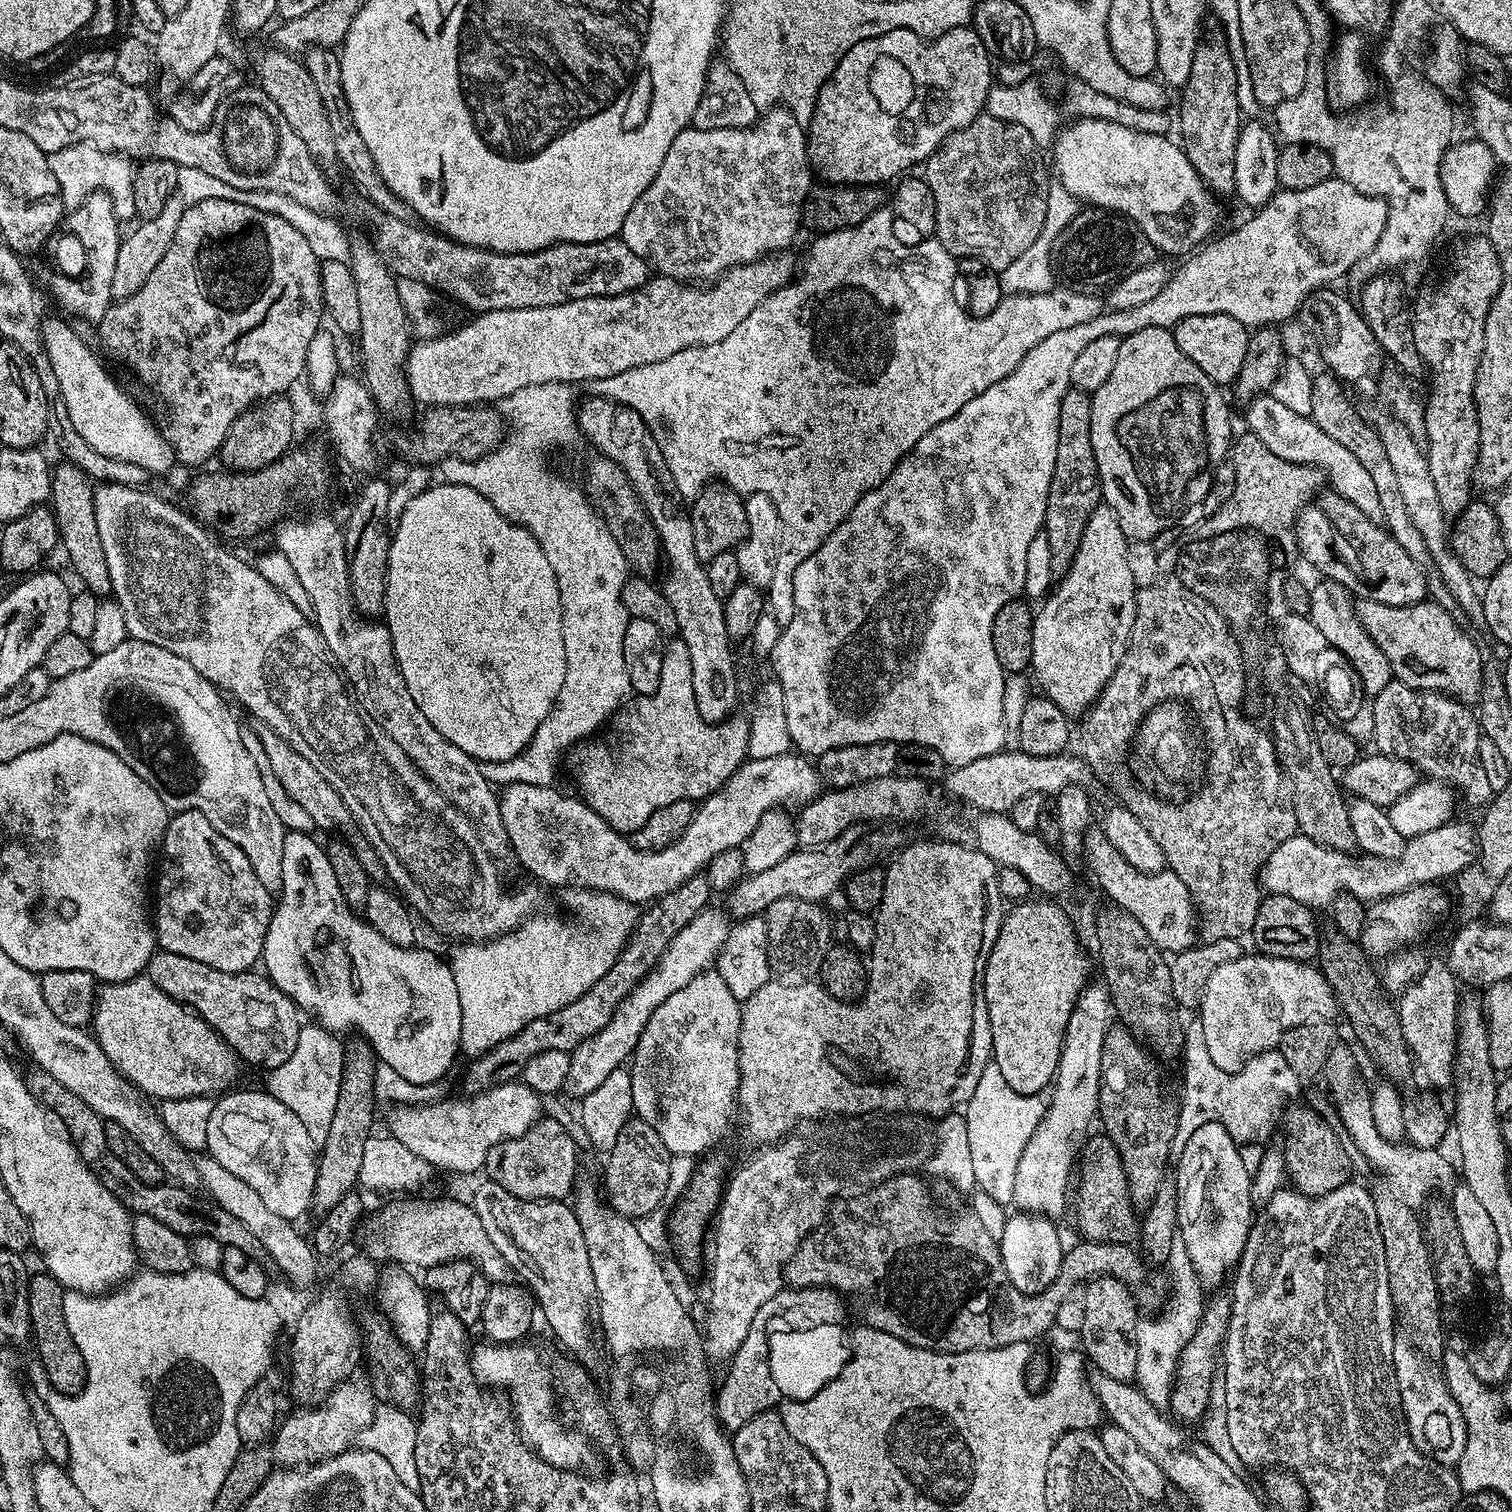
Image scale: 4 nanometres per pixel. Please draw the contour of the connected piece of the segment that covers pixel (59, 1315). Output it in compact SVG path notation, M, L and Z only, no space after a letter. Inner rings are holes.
M47 1270L33 1271L28 1277L28 1297L30 1298L30 1322L34 1349L40 1355L40 1364L44 1367L44 1376L48 1384L65 1398L71 1398L84 1388L86 1373L84 1359L72 1340L70 1330L66 1326L64 1313L65 1287L59 1284Z

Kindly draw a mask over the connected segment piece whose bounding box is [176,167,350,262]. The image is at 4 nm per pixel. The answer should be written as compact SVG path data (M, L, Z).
M178 167L178 186L176 187L185 205L206 202L207 200L229 200L230 202L242 202L246 206L254 206L254 210L262 210L266 214L274 214L278 218L286 218L302 238L310 242L310 250L321 262L325 260L347 261L350 256L350 236L344 233L334 221L331 215L323 212L315 212L302 202L294 202L294 198L286 198L282 194L273 192L263 192L262 190L238 190L238 186L230 186L230 182L221 182L219 178L213 178L211 174L206 174L206 170L201 168L181 168Z

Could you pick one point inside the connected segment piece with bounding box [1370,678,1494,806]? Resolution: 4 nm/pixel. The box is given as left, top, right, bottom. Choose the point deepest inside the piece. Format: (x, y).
(1434, 733)

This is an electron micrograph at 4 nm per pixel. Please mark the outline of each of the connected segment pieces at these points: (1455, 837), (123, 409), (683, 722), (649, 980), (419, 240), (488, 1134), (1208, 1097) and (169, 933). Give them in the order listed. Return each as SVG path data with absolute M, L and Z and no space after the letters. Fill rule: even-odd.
M1449 822L1434 830L1426 830L1424 834L1407 837L1402 854L1395 860L1378 858L1369 854L1345 861L1347 864L1346 889L1356 899L1373 902L1387 896L1394 896L1410 888L1429 885L1439 876L1455 877L1465 866L1474 860L1474 828L1473 825Z
M58 318L45 319L42 327L46 352L74 430L98 453L133 462L137 469L160 474L175 466L175 452L159 427L150 423L141 408L116 384L77 332Z
M679 638L669 639L662 654L662 678L658 682L658 690L649 696L637 695L632 698L636 700L629 699L611 717L610 723L603 729L604 736L597 735L592 738L597 740L589 739L575 745L576 757L572 764L576 767L576 784L581 792L579 795L585 804L598 806L601 818L615 832L637 832L646 818L654 814L654 810L662 810L662 806L670 806L679 800L703 801L704 797L711 796L724 785L744 763L746 757L740 752L740 744L724 744L724 740L716 736L716 724L704 720L702 714L698 714L692 681L693 667L690 666L689 648Z
M709 906L686 926L682 926L678 934L674 934L670 946L666 946L657 964L642 977L638 986L634 986L634 990L630 990L630 994L626 994L626 998L622 998L622 1002L618 1002L610 1022L606 1022L602 1030L572 1049L568 1061L568 1077L564 1082L566 1092L576 1096L575 1098L590 1094L595 1088L602 1086L606 1074L621 1067L631 1057L636 1051L636 1043L642 1030L646 1030L646 1022L650 1022L650 1014L687 980L700 972L709 971L715 965L716 956L728 937L729 927L729 913L724 910L719 912L715 906Z
M357 199L357 204L350 208L351 214L361 224L363 231L376 248L376 252L382 258L382 262L390 269L401 281L407 282L417 280L431 288L436 294L445 292L448 296L453 296L460 304L465 304L468 308L473 308L473 313L493 312L494 310L510 310L511 308L541 308L542 306L554 306L555 304L565 304L571 300L581 300L582 298L594 298L595 296L621 296L624 292L633 292L634 289L640 288L643 284L647 284L650 279L650 265L648 261L643 260L638 254L634 254L634 250L630 250L630 246L626 246L624 241L619 238L611 240L599 240L593 244L551 244L549 248L543 248L537 252L490 252L487 248L475 248L469 244L457 244L456 241L448 239L447 236L436 230L429 230L427 227L421 226L415 228L410 226L408 222L399 218L394 218L388 213L384 213L378 206L372 205L370 201L365 199ZM473 272L476 277L473 280L464 280Z
M501 1082L493 1088L487 1088L484 1092L468 1094L465 1100L440 1100L437 1104L433 1102L421 1102L419 1104L396 1104L388 1112L387 1131L402 1146L406 1146L418 1158L426 1158L433 1169L444 1172L480 1172L483 1169L486 1158L498 1142L516 1138L518 1134L524 1134L532 1124L541 1119L540 1112L541 1097L532 1088L527 1088L522 1082Z
M1188 1042L1184 1048L1184 1089L1178 1095L1178 1126L1174 1130L1172 1156L1180 1157L1186 1142L1190 1142L1190 1134L1207 1124L1220 1124L1238 1146L1263 1145L1275 1128L1277 1131L1282 1109L1299 1094L1300 1084L1301 1076L1294 1074L1279 1050L1254 1055L1236 1072L1227 1072L1214 1064L1205 1044Z
M177 812L168 821L168 828L164 832L162 841L162 853L164 852L164 861L160 864L160 877L154 880L154 927L156 930L156 943L161 949L173 951L174 954L188 955L195 961L204 962L207 966L212 966L215 970L228 971L230 973L247 973L255 969L254 966L263 957L264 943L266 942L266 930L270 926L272 909L274 907L274 896L262 886L258 874L254 874L254 866L250 866L250 858L242 854L230 838L218 834L214 826L210 826L210 818L201 812Z

